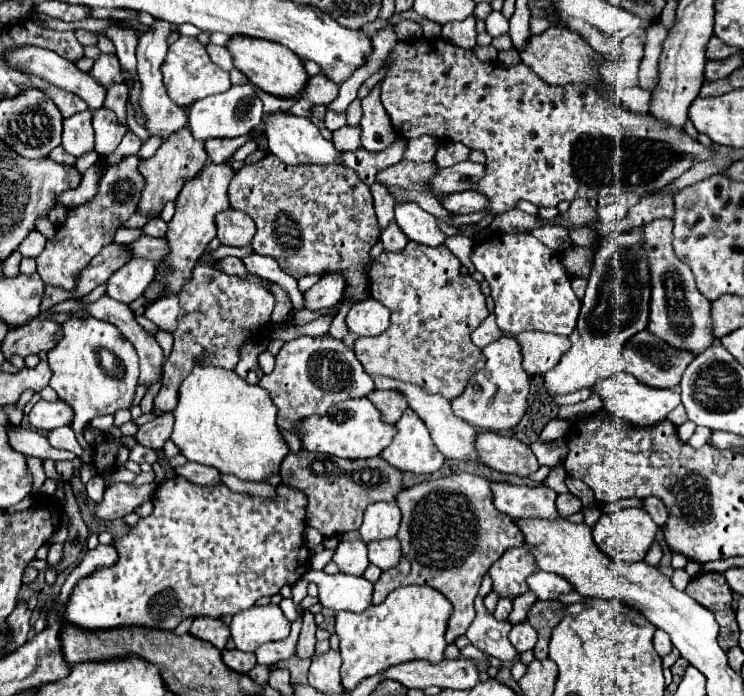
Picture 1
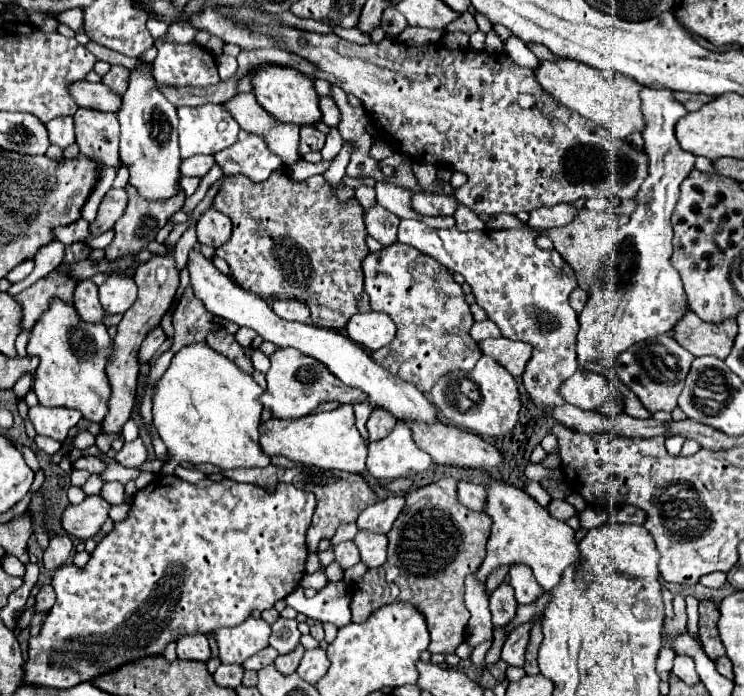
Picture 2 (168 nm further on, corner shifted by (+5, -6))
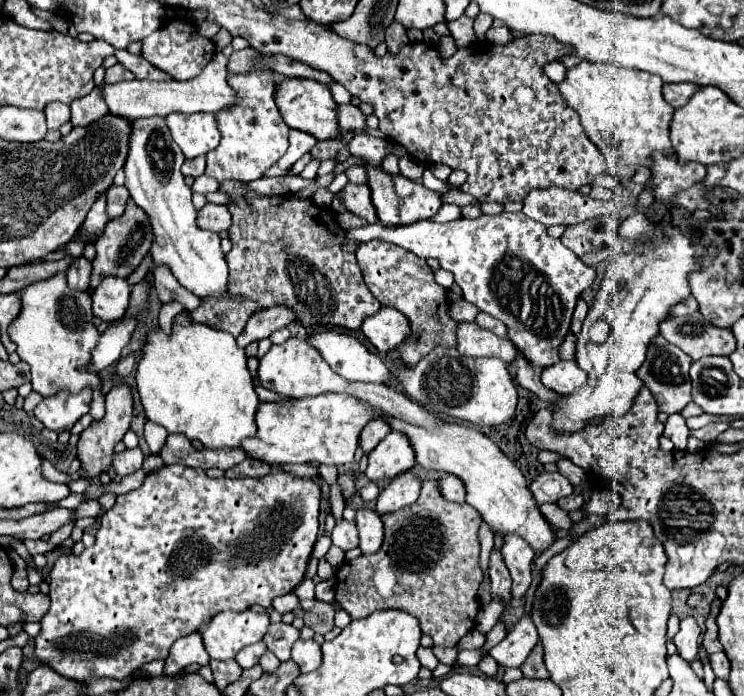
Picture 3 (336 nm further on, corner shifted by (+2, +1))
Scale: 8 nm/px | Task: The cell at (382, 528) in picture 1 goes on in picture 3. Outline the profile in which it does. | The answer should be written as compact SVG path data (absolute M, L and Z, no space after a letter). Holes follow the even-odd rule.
M407 471L399 477L395 477L395 481L391 481L377 497L377 505L375 511L379 515L387 515L393 511L399 511L411 503L417 501L419 497L419 489L421 489L421 479Z

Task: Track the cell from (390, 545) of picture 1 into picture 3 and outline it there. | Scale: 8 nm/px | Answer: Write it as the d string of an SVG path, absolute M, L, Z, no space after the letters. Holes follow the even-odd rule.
M359 509L357 511L357 529L359 529L359 549L363 555L373 555L381 549L383 545L383 521L375 511L369 509Z

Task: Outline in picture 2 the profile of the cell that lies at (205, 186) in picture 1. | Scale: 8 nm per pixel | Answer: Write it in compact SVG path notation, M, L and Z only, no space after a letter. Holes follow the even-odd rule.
M168 250L166 256L154 256L152 260L142 264L134 274L134 282L138 286L138 298L128 308L128 312L122 316L120 324L116 326L116 336L112 338L112 356L108 358L108 364L106 364L106 374L108 374L108 382L112 386L112 396L108 400L108 416L100 424L102 434L120 434L122 426L132 416L134 396L136 396L136 378L138 378L138 368L140 368L136 364L136 352L138 352L142 340L148 336L148 332L160 324L160 320L166 314L166 310L170 308L170 304L176 296L178 284L180 284L180 276L174 266L172 250Z

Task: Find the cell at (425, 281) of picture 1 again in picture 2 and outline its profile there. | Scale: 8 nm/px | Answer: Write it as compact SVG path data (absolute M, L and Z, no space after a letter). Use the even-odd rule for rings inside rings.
M396 242L396 244L380 248L378 252L370 252L362 262L362 270L364 270L364 290L370 296L372 310L386 312L398 326L394 342L372 352L372 358L382 368L386 368L390 374L414 384L424 394L430 392L430 388L436 384L436 378L440 378L444 372L474 368L474 364L482 356L482 352L478 350L478 344L470 336L470 328L472 328L474 320L472 320L470 308L464 300L464 292L462 292L460 284L456 284L452 280L450 272L442 264L438 264L430 256L416 252L416 248L412 248L412 246Z

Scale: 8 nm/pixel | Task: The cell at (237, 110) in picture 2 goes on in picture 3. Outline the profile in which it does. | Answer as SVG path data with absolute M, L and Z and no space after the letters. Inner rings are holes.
M219 51L215 53L213 61L203 69L203 73L191 81L121 81L115 85L103 83L103 101L113 115L137 119L137 117L151 117L151 115L169 115L173 111L179 113L217 113L223 109L231 109L237 105L237 93L227 85L227 57Z

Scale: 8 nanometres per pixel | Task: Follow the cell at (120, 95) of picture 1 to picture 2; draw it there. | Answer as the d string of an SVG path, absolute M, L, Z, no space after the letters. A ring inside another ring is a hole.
M112 66L110 72L102 78L102 82L106 86L110 86L114 92L124 94L126 88L128 88L128 76L130 76L128 68L124 68L124 66Z

